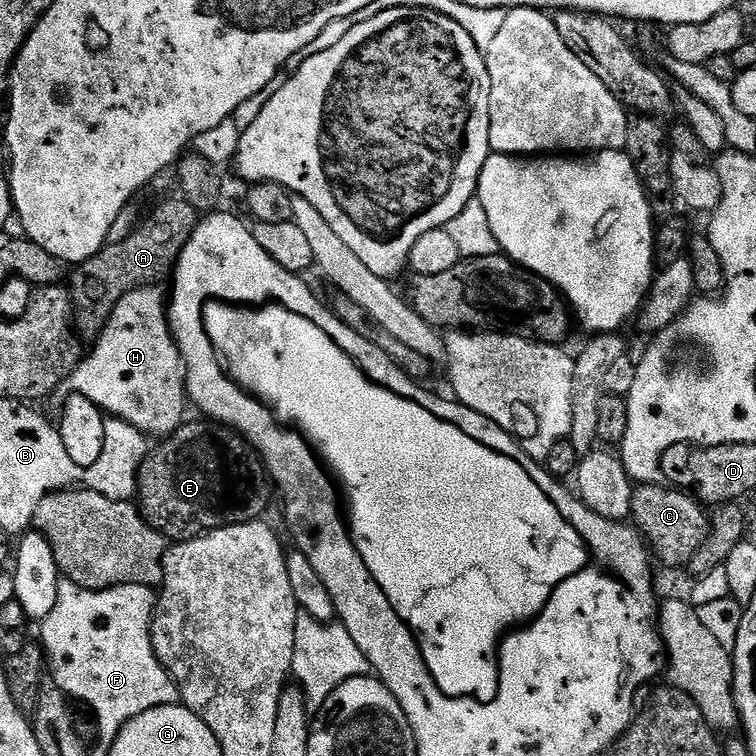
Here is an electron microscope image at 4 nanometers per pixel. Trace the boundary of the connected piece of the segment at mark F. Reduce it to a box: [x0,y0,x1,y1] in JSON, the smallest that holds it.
[38,579,180,753]

